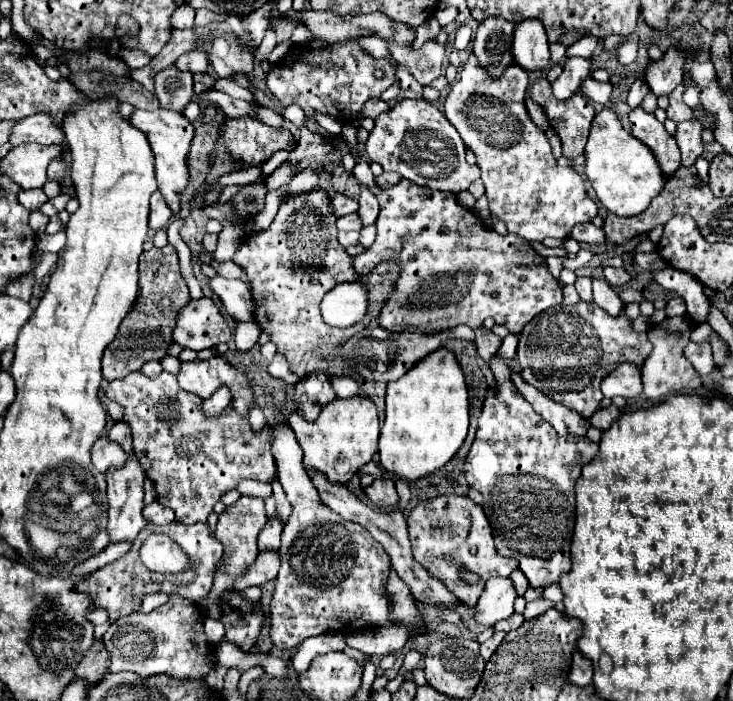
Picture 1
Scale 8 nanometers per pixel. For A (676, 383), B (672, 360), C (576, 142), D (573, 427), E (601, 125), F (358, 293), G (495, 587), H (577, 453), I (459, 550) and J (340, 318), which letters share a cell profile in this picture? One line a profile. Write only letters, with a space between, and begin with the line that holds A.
A B
C
D
E
F J
G
H
I

